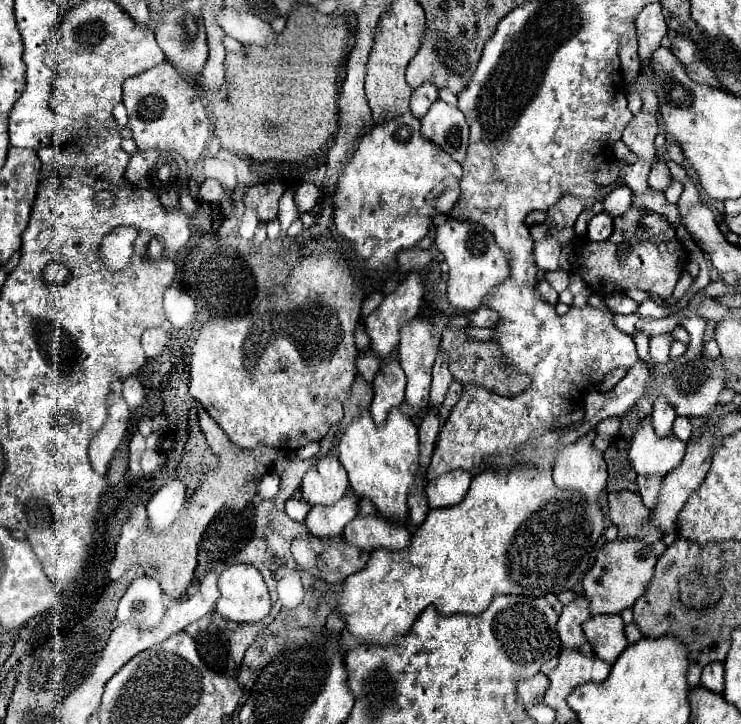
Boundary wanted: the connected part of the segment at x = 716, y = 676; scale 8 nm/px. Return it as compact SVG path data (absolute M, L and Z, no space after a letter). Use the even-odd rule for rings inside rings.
M710 663L702 671L702 687L714 693L722 693L724 689L724 665L722 663Z

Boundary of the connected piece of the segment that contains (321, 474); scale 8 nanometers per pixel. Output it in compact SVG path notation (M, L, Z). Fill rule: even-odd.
M326 455L318 459L302 479L302 499L310 505L332 505L344 497L348 475L338 457Z

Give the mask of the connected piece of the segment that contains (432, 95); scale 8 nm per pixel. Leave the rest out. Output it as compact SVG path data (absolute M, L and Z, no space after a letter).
M424 83L420 85L414 93L412 93L412 99L410 99L410 111L416 119L422 119L430 105L438 99L438 87L432 85L432 83Z

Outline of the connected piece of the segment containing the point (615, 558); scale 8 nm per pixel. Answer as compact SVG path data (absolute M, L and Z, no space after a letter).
M622 539L606 543L596 557L594 567L582 581L584 595L590 599L592 615L620 615L624 609L632 607L636 599L644 595L644 589L652 581L658 555L652 553L650 545L636 539Z

